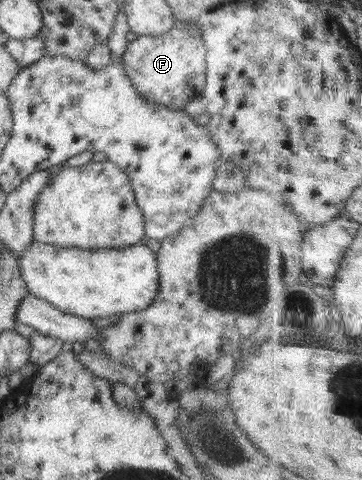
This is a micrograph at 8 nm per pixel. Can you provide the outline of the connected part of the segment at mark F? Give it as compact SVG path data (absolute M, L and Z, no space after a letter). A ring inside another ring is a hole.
M185 20L163 35L137 36L128 43L122 62L125 74L143 99L165 107L183 107L187 101L200 97L199 89L206 82L206 55L206 43L197 20Z

